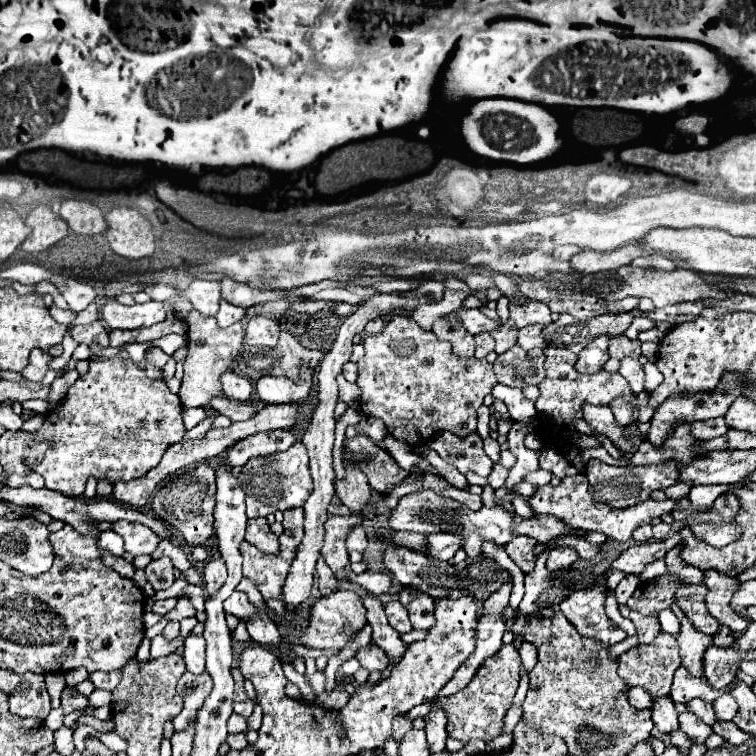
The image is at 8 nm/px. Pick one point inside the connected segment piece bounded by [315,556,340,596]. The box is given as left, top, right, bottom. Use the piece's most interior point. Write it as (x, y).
(328, 583)

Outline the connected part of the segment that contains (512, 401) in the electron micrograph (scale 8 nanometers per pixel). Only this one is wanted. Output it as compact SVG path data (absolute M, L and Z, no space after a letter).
M496 384L496 388L492 390L492 396L502 400L508 406L508 412L512 414L512 418L516 422L522 424L530 424L536 418L536 408L534 402L530 402L520 388L510 388L510 386L502 386Z

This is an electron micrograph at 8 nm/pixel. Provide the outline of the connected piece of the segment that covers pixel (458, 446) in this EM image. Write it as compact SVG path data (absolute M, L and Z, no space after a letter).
M436 432L436 436L428 442L430 448L434 448L440 458L444 458L448 464L456 466L460 474L466 474L468 470L474 470L482 478L488 478L492 472L492 460L482 450L482 438L474 432L472 436L458 438L448 432Z

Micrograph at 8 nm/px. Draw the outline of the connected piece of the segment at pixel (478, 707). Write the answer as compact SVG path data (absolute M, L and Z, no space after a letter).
M504 644L498 654L488 658L484 666L476 672L474 680L460 692L448 698L438 698L432 706L432 710L444 708L448 712L448 726L446 732L450 738L468 742L472 738L480 738L484 742L496 738L502 734L504 728L504 716L508 708L512 706L512 698L516 694L520 680L520 656L518 650L512 644Z

